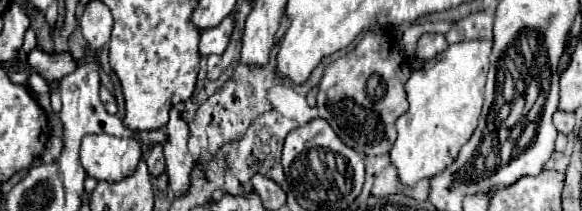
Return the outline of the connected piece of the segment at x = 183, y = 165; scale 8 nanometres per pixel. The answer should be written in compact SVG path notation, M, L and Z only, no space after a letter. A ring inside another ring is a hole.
M173 107L169 111L167 141L163 143L163 149L165 149L165 161L167 161L167 175L175 195L179 195L183 187L187 187L187 179L193 169L193 157L189 155L187 141L189 141L189 125L183 119L181 111Z

